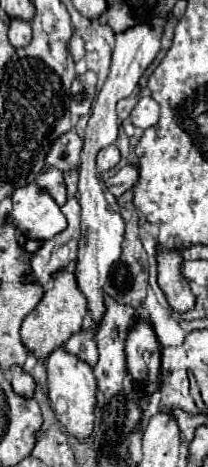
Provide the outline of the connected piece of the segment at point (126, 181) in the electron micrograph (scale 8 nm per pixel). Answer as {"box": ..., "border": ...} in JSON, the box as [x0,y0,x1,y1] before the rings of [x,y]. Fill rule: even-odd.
{"box":[106,165,138,197],"border":[[[124,165],[114,177],[106,179],[106,187],[110,187],[110,193],[114,197],[120,197],[124,191],[128,191],[138,179],[138,169],[132,165]]]}

